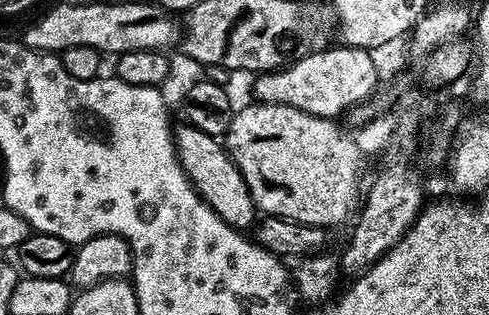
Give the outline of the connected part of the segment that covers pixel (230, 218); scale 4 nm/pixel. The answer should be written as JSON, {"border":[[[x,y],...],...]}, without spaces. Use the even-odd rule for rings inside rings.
{"border":[[[191,124],[183,125],[175,130],[175,149],[178,152],[178,161],[194,189],[209,203],[212,211],[220,215],[224,223],[239,231],[249,230],[255,224],[256,210],[248,191],[248,183],[244,183],[244,175],[240,175],[236,163],[226,152],[221,140]]]}

